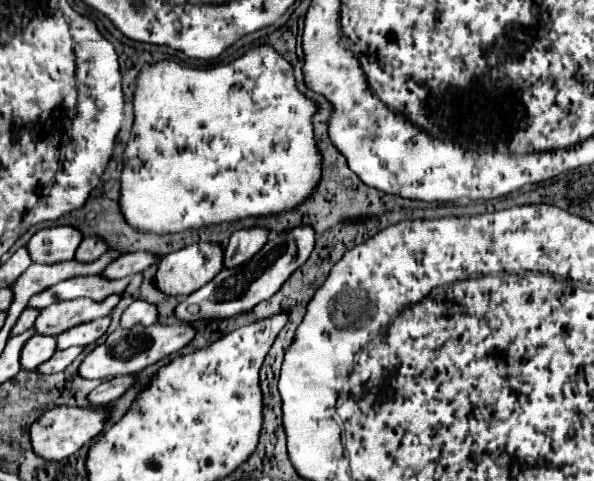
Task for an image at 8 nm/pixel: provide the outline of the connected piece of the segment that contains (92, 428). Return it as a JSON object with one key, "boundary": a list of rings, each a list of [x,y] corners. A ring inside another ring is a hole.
{"boundary":[[[54,407],[40,415],[36,423],[30,427],[30,439],[34,453],[48,461],[62,461],[82,449],[88,441],[102,433],[104,423],[110,419],[110,407]]]}

